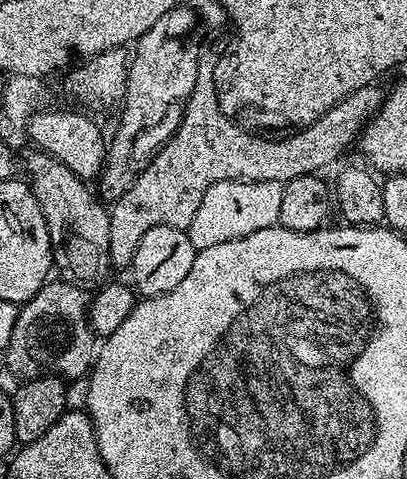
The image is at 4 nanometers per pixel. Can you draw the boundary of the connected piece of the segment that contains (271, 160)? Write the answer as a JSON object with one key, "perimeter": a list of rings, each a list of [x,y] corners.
{"perimeter":[[[211,52],[204,53],[203,59],[197,68],[197,84],[193,84],[193,92],[187,101],[187,107],[183,113],[181,124],[177,132],[163,147],[153,156],[151,163],[137,176],[133,188],[125,192],[115,202],[110,203],[109,213],[109,256],[112,267],[130,267],[133,256],[137,252],[137,244],[141,244],[141,236],[149,232],[149,228],[158,226],[172,226],[178,230],[186,230],[187,225],[197,213],[197,207],[201,204],[201,196],[213,184],[218,182],[288,182],[302,174],[314,174],[323,172],[330,162],[335,162],[347,149],[356,145],[357,139],[363,132],[372,114],[383,105],[384,91],[378,90],[378,85],[362,86],[352,94],[333,104],[328,111],[311,125],[296,129],[286,136],[260,136],[250,129],[244,128],[237,122],[232,122],[221,112],[219,107],[219,92],[217,89],[217,77],[215,78],[215,58]]]}

